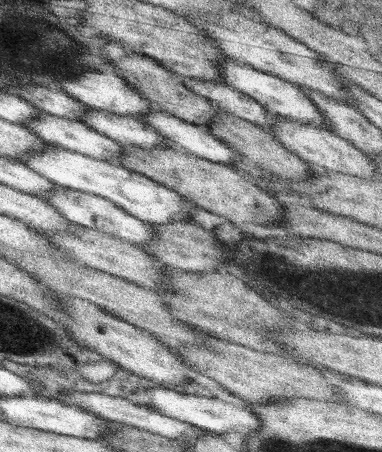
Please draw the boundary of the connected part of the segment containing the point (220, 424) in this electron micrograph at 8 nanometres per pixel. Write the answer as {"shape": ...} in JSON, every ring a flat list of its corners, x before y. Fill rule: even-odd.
{"shape":[[152,388,152,390,142,390,150,398,150,402,146,406,154,409,166,416,188,422,194,426,204,428,207,431,225,434,229,431,248,434,260,428,260,419,256,417,256,413,252,411,250,403,239,399,237,403,226,403,214,396,206,398,205,396,178,394,175,390,164,388]]}

